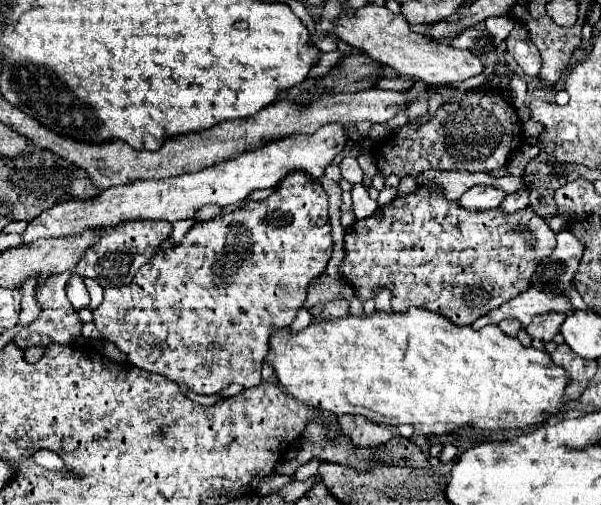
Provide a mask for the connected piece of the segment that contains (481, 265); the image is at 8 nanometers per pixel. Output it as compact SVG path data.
M421 187L411 195L397 197L375 215L357 221L345 231L345 261L341 273L357 287L357 295L363 301L373 295L373 289L389 287L393 293L393 311L421 307L441 313L457 325L471 325L481 315L527 291L539 261L551 255L553 249L555 233L547 221L537 217L529 207L515 213L503 213L501 209L467 211L447 201L437 189L429 191L429 187Z

